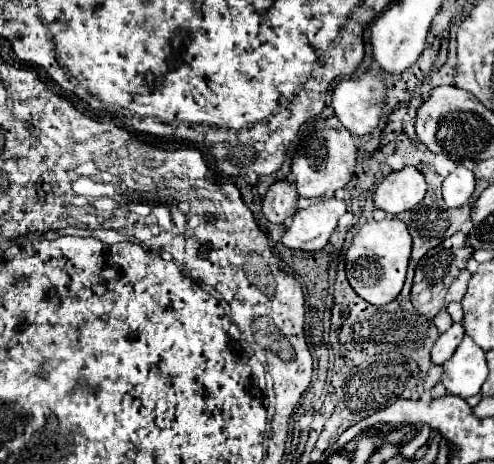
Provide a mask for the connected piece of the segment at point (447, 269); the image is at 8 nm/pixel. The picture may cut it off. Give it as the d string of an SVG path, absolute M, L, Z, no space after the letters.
M456 232L454 236L446 238L440 246L432 248L432 250L428 252L428 256L424 256L424 258L418 262L410 300L412 300L414 308L416 308L420 314L424 314L426 318L434 318L434 316L438 314L438 310L440 310L442 304L444 304L446 290L448 290L450 284L458 278L460 270L466 268L466 262L472 258L472 254L474 254L474 248L468 248L468 236L466 236L464 232Z

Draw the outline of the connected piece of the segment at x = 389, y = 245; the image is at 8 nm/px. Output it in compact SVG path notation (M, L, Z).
M386 218L386 220L370 220L366 222L360 232L354 236L352 246L346 254L346 276L350 286L356 290L358 296L362 296L366 302L374 306L384 306L398 298L408 270L412 250L412 236L408 232L408 226L398 218Z

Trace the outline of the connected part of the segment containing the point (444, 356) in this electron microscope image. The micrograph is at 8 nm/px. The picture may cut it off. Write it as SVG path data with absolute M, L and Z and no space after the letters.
M452 324L436 340L436 344L432 348L432 362L434 364L444 364L446 360L450 360L452 354L454 354L454 350L460 346L462 338L464 338L464 326L462 324Z

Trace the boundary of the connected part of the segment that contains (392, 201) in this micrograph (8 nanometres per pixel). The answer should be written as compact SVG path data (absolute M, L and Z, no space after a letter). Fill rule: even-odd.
M406 166L402 170L390 172L380 182L374 192L374 204L384 212L400 214L418 206L426 194L426 188L428 184L424 174L414 166Z

